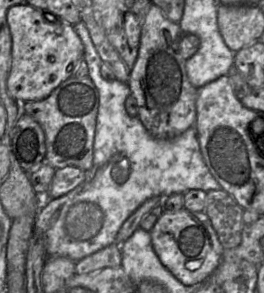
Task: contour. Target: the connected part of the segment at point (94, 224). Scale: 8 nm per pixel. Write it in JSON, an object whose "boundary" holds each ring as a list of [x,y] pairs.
{"boundary":[[[81,20],[74,29],[84,46],[84,60],[87,63],[89,77],[99,92],[99,109],[93,146],[93,166],[86,171],[85,180],[69,193],[58,198],[43,198],[35,216],[34,232],[44,241],[48,256],[67,257],[74,262],[115,243],[116,236],[127,218],[146,200],[152,197],[168,197],[172,194],[191,189],[211,190],[222,189],[206,165],[201,153],[195,127],[191,127],[173,139],[158,139],[149,134],[139,117],[131,117],[125,107],[125,101],[131,90],[128,83],[117,79],[105,80],[101,75],[103,63],[91,39],[85,23]]]}

